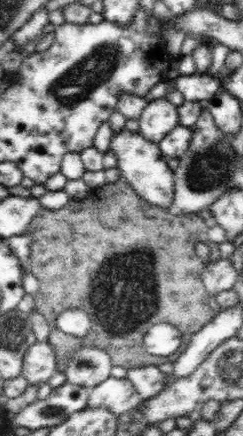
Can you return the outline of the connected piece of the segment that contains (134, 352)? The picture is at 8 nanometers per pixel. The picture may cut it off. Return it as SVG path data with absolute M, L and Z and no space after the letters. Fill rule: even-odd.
M122 175L116 183L107 181L103 186L91 188L82 200L76 201L71 197L69 203L58 210L42 208L26 232L32 238L31 272L39 281L40 294L35 299L49 323L48 342L54 348L57 370L63 372L71 355L82 345L104 348L113 366L138 367L162 363L162 367L170 367L170 361L182 353L191 336L215 316L214 310L205 306L208 291L201 276L208 263L220 258L219 245L208 238L208 229L204 218L195 213L182 215L148 204ZM196 243L208 245L208 259L202 259L196 253ZM69 304L84 307L90 315L91 327L86 335L76 337L58 329L56 317ZM158 323L174 324L181 332L180 349L174 355L154 356L142 348L142 339L150 325Z

